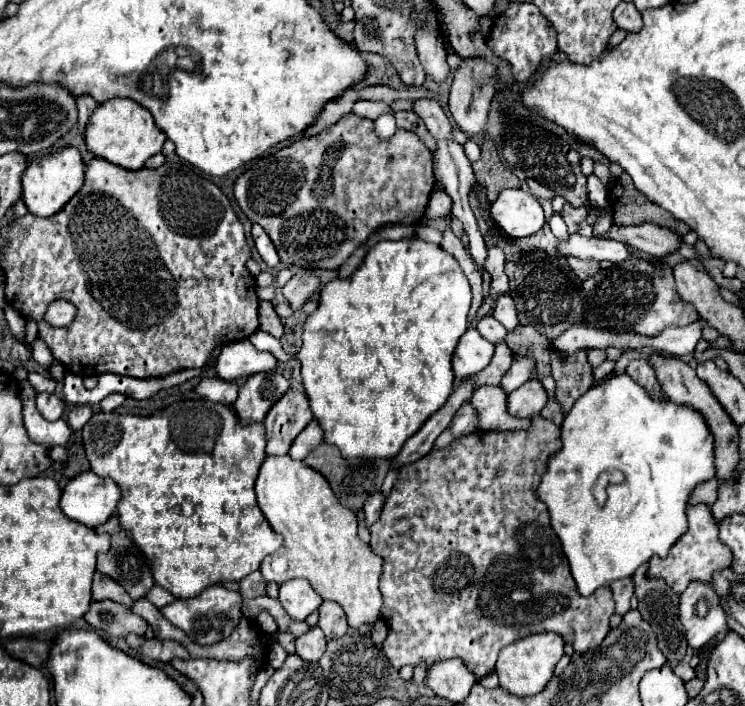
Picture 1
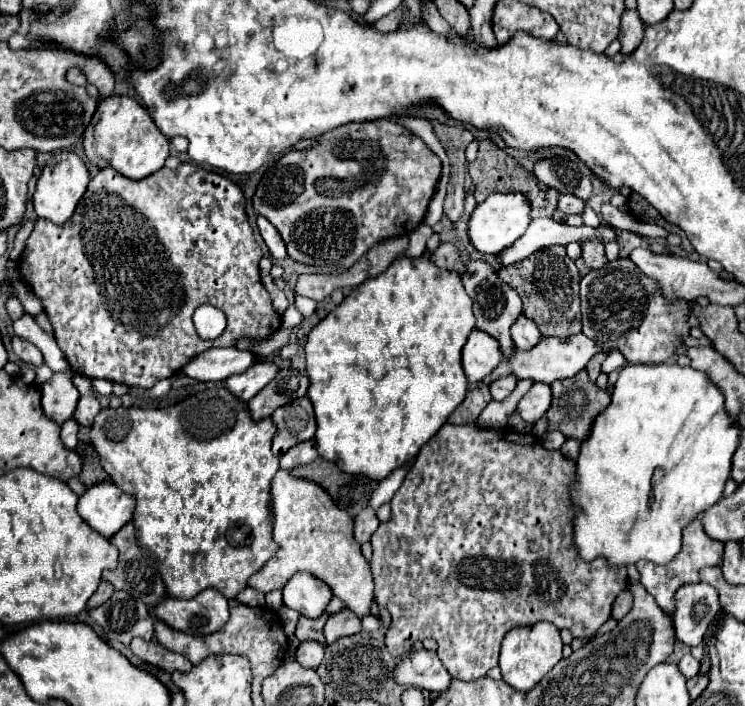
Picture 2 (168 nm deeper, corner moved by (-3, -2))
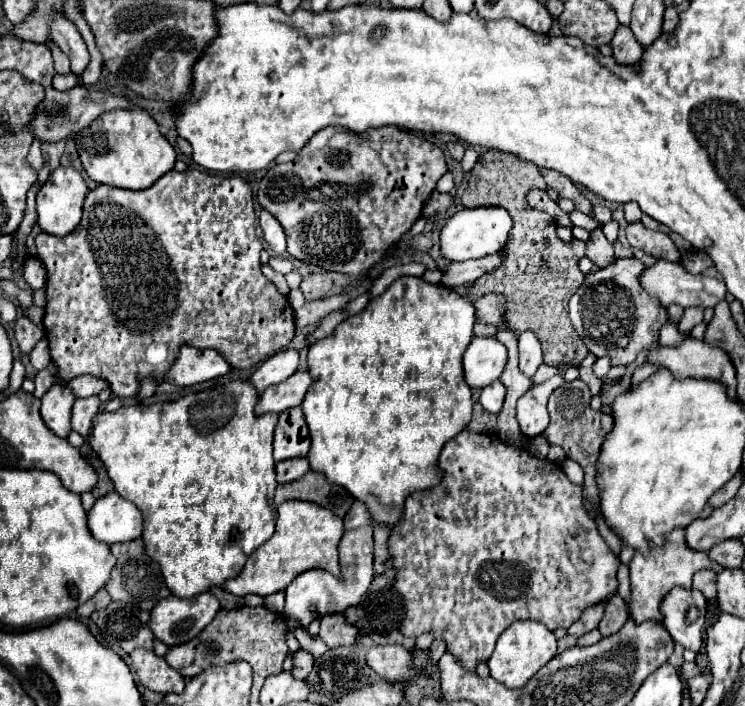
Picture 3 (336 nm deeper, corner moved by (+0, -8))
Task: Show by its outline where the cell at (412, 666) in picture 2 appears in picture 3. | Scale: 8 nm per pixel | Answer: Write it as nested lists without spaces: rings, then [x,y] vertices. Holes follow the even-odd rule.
[[[378,646],[366,654],[366,662],[382,680],[408,680],[414,682],[412,676],[412,656],[402,646]]]

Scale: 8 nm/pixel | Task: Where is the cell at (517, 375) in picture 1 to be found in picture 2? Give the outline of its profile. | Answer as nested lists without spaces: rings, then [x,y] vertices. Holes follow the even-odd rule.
[[[509,374],[509,376],[503,376],[503,378],[493,380],[489,384],[489,392],[491,392],[493,400],[505,400],[513,392],[515,386],[517,386],[517,378],[513,374]]]

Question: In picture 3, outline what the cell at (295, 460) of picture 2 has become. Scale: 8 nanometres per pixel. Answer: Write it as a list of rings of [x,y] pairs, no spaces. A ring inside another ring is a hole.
[[[306,458],[282,460],[282,462],[276,462],[276,480],[278,480],[278,484],[286,484],[292,480],[298,480],[308,470],[310,470],[310,464]]]

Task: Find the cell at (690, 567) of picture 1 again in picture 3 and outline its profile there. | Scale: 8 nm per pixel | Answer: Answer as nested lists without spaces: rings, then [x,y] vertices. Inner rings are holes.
[[[674,528],[668,534],[668,540],[664,546],[652,546],[650,548],[650,556],[644,558],[642,554],[634,554],[632,562],[630,562],[630,584],[632,584],[632,598],[630,598],[630,616],[636,622],[646,622],[646,620],[662,620],[660,616],[660,600],[664,600],[664,596],[674,588],[674,586],[682,586],[682,588],[692,588],[692,576],[698,570],[704,568],[714,568],[714,572],[721,572],[724,567],[716,564],[714,560],[708,560],[706,552],[688,548],[686,540],[684,540],[684,528]]]

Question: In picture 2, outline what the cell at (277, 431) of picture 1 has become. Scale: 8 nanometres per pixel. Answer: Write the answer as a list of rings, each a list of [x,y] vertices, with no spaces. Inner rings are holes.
[[[297,398],[295,402],[275,410],[273,420],[277,424],[277,434],[273,438],[273,452],[277,456],[285,454],[299,442],[307,442],[315,434],[315,416],[311,400]]]

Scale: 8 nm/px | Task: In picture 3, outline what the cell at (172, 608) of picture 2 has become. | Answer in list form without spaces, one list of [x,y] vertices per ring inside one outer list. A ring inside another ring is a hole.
[[[210,592],[198,594],[190,600],[168,596],[160,600],[152,614],[150,628],[158,640],[168,646],[184,644],[196,638],[218,614],[220,604]]]

